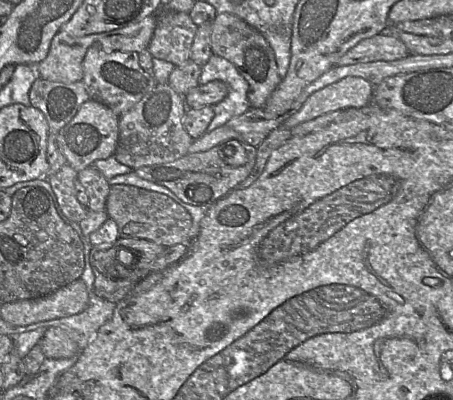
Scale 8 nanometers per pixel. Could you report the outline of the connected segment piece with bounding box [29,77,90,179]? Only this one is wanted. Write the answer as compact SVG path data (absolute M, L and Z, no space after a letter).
M42 77L34 81L29 92L30 105L39 109L49 125L47 161L49 176L67 163L56 143L57 133L67 125L80 106L90 99L83 81L73 83L53 82Z

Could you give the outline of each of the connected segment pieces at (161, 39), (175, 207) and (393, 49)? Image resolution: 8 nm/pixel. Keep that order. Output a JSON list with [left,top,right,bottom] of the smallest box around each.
[[148,10,198,66],[106,185,191,247],[336,32,409,65]]

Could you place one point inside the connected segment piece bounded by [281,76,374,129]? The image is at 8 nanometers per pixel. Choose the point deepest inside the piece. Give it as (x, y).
(350, 92)

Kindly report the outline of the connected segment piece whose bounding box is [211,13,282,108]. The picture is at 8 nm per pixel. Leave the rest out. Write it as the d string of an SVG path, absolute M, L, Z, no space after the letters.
M217 14L212 21L212 54L231 62L248 83L247 97L252 108L262 108L281 82L275 54L264 35L241 18L229 14Z

